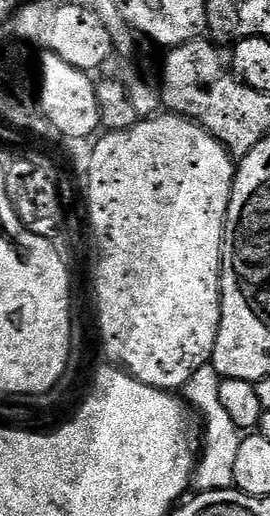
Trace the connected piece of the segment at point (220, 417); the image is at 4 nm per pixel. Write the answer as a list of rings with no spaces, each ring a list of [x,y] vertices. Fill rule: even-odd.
[[[213,364],[201,366],[200,369],[186,381],[184,398],[191,407],[198,409],[206,431],[200,438],[200,461],[196,466],[193,485],[199,491],[229,490],[234,486],[234,473],[236,472],[236,452],[240,452],[240,444],[244,437],[243,431],[232,424],[228,412],[220,405],[220,384],[222,378],[216,372]]]

